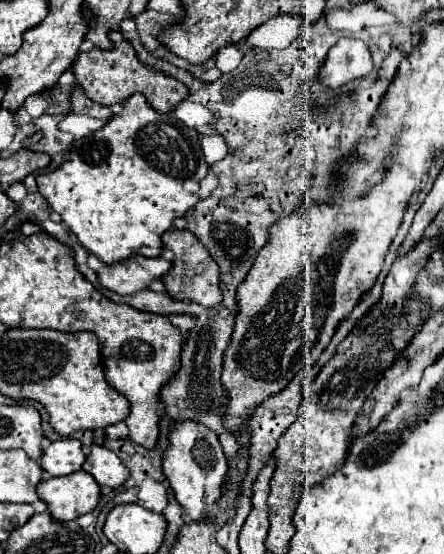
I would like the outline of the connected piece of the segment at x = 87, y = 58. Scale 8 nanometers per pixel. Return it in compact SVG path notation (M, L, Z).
M110 31L110 39L112 39L112 49L92 47L86 53L78 53L78 57L72 65L76 81L80 83L80 87L84 89L88 99L92 99L94 103L100 103L100 105L114 105L114 103L122 103L124 99L128 99L134 93L142 93L148 99L148 103L152 105L152 109L156 109L160 113L168 113L188 95L188 89L184 87L184 83L180 83L164 73L144 67L138 61L134 47L122 37L120 31Z

